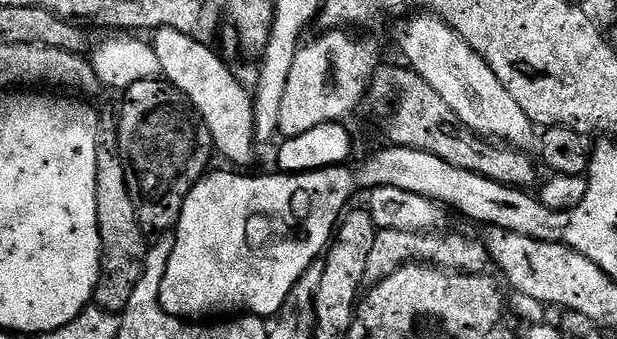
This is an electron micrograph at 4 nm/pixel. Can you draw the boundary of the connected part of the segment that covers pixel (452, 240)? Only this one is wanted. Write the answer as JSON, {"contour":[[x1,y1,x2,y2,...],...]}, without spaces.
{"contour":[[399,229,378,230,371,254,367,257,366,280,376,285,400,267,408,263,431,263,445,271,456,271,459,275,484,275,490,270,489,250,480,238,468,239,465,235,441,235,445,233,403,233]]}

